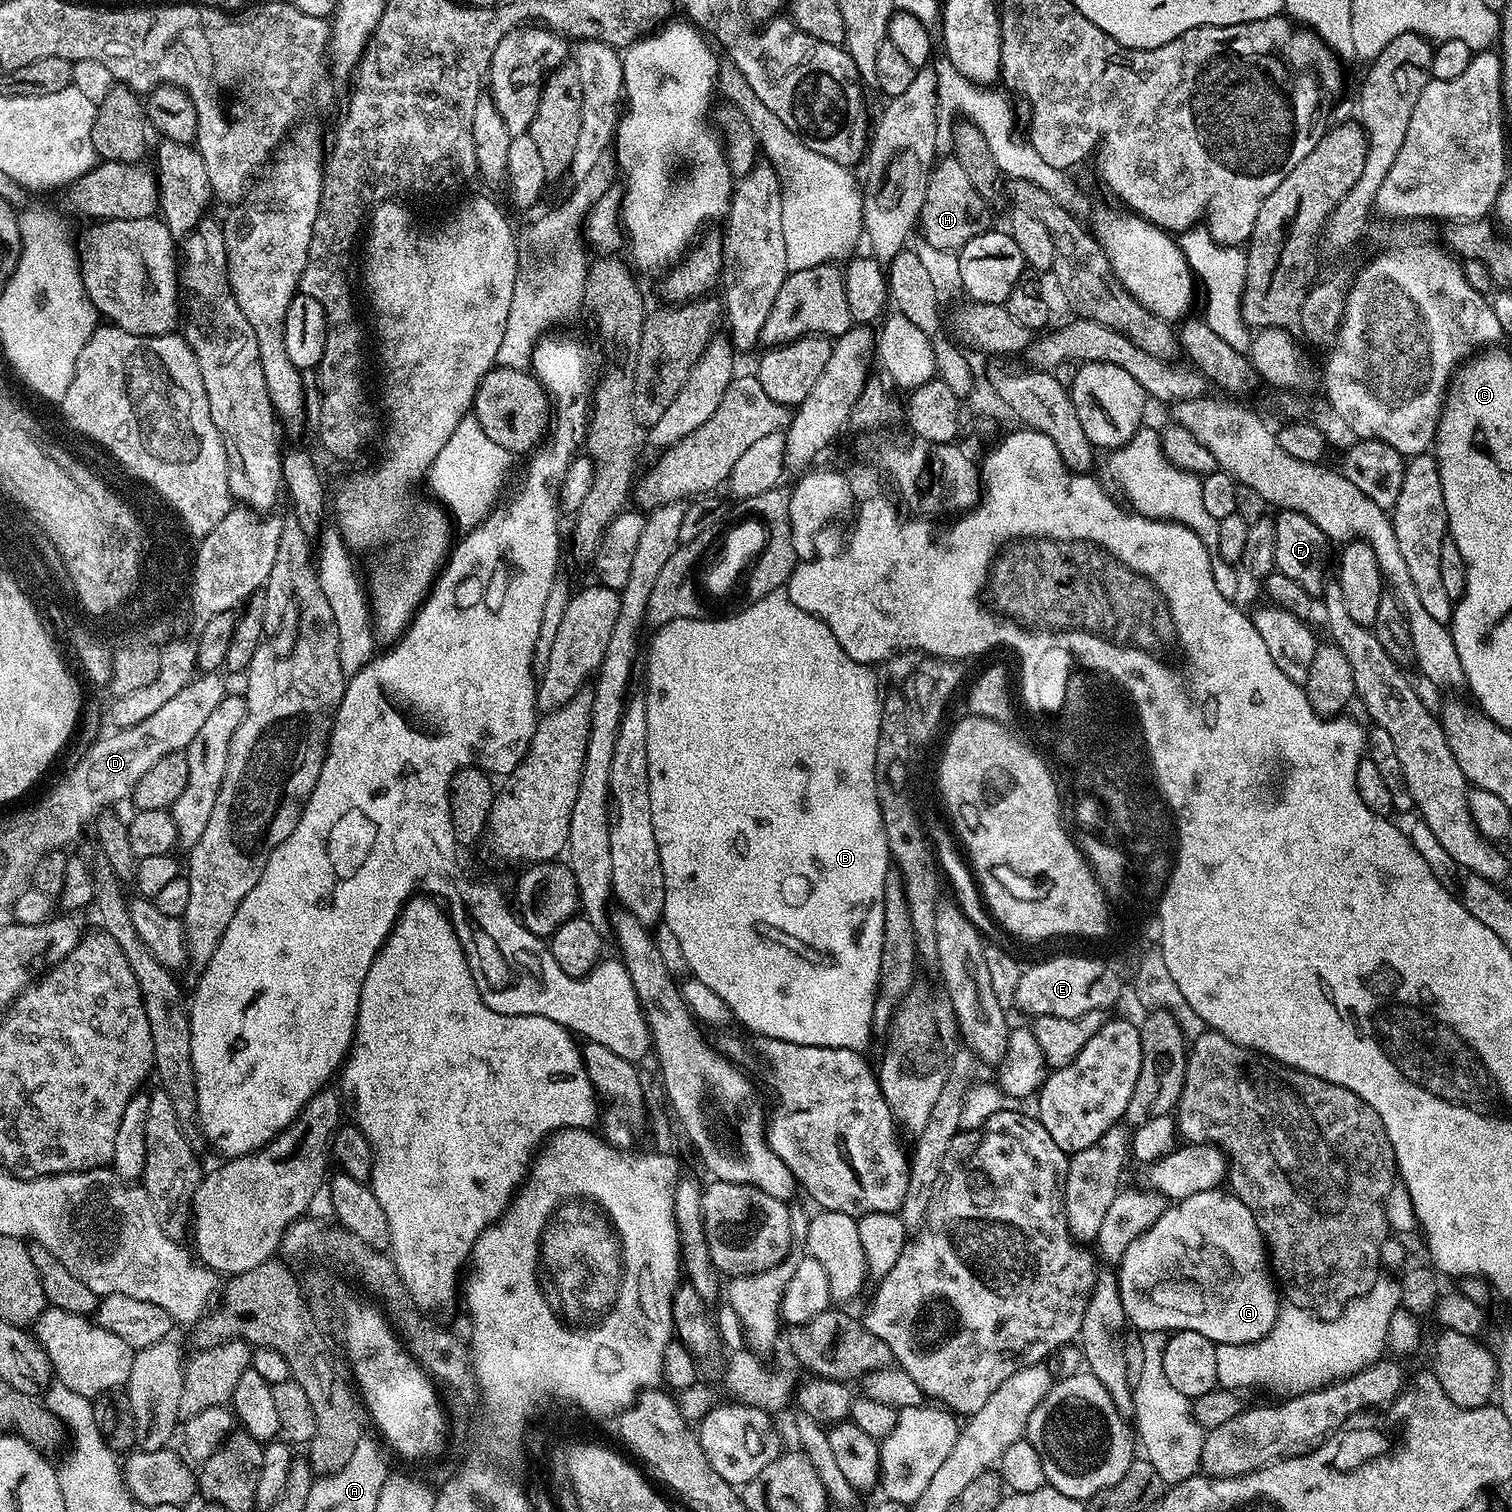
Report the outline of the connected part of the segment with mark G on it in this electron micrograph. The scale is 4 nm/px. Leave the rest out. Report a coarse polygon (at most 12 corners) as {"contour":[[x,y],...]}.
{"contour":[[1228,1190],[1165,1207],[1116,1281],[1141,1334],[1257,1344],[1282,1307]]}

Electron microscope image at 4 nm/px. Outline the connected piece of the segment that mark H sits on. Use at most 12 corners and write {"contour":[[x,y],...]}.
{"contour":[[956,159],[933,167],[918,232],[959,250],[989,231],[989,205]]}

